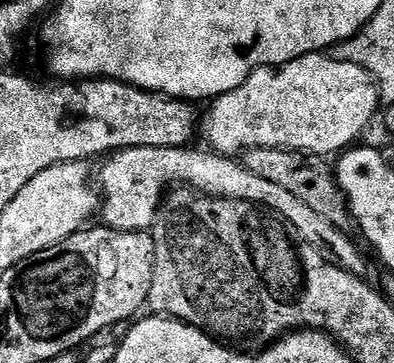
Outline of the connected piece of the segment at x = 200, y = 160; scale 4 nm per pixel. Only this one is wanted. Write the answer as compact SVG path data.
M196 147L184 148L123 148L112 153L101 168L99 180L99 216L108 227L120 232L144 232L155 223L155 207L160 205L170 186L184 186L203 196L214 196L220 200L251 202L260 208L286 220L301 237L307 241L325 260L337 264L352 276L368 277L369 260L350 239L351 236L331 226L327 218L322 218L316 210L311 210L304 202L299 202L295 194L283 190L264 178L259 178L240 159L222 156L212 150L196 152Z

